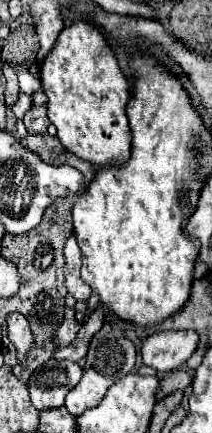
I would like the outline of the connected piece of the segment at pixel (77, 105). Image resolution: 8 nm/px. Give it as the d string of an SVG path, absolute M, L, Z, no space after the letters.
M83 19L67 25L43 59L39 77L47 95L47 117L57 127L65 149L95 167L127 161L131 153L131 129L125 115L129 83L97 25Z

